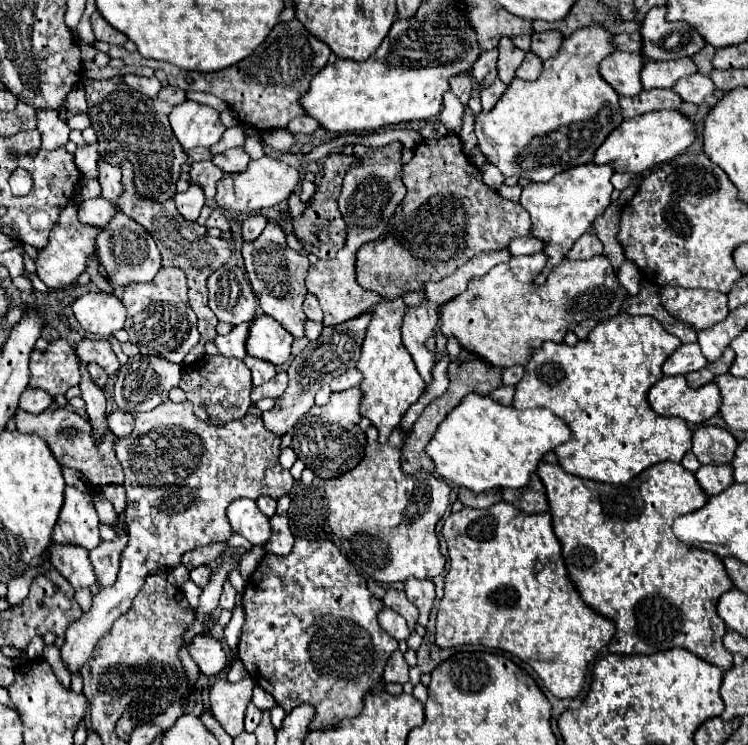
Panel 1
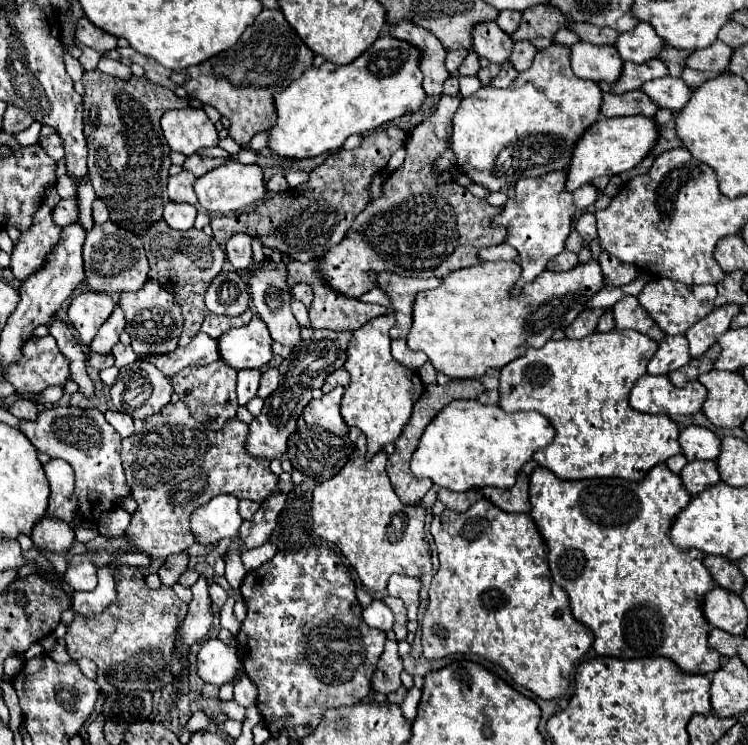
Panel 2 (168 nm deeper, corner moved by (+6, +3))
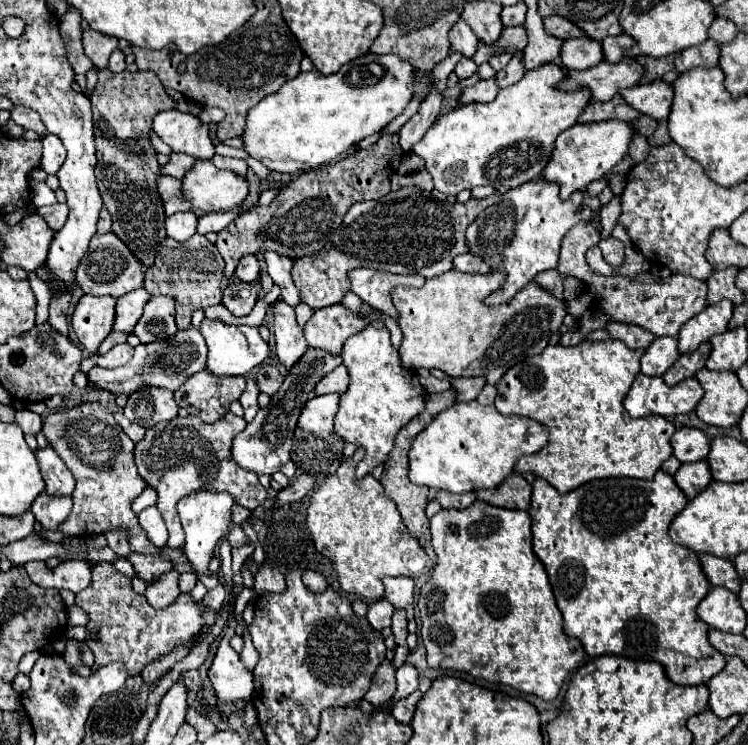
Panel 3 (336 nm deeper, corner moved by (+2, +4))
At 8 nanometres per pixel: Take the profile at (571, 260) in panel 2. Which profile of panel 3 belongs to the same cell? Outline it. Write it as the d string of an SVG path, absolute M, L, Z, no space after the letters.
M557 268L547 270L547 272L539 272L539 276L535 276L535 282L543 284L543 288L553 292L557 298L563 298L563 276Z

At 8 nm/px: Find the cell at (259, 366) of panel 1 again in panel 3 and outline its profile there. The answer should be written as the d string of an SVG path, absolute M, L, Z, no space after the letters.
M247 378L247 388L245 388L245 392L241 394L241 398L239 398L239 402L241 402L243 410L245 410L245 420L247 420L247 422L251 422L251 420L255 418L257 410L259 410L257 396L259 396L259 386L255 384L253 378Z

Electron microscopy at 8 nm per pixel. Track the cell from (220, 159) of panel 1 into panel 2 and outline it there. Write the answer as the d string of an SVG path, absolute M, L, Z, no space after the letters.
M191 155L191 157L185 159L183 169L187 169L189 173L193 173L193 175L199 177L201 173L205 173L205 171L209 171L209 169L219 167L219 163L223 165L223 163L227 163L227 161L223 161L223 159L203 159L201 155Z

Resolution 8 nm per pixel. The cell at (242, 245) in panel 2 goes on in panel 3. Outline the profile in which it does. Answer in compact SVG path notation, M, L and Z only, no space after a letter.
M251 254L251 256L243 256L243 260L239 260L237 264L237 270L235 270L235 276L243 282L255 282L259 278L259 262L257 258Z

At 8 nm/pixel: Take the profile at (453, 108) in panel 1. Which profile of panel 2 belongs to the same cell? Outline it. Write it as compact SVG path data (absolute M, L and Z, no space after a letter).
M407 23L389 27L389 35L401 41L407 41L409 45L415 45L419 49L421 53L419 69L425 75L423 89L429 97L439 97L443 93L443 83L449 77L443 61L447 51L443 49L443 45L439 45L439 39L433 33L427 33L425 29L419 29L417 25L407 25Z

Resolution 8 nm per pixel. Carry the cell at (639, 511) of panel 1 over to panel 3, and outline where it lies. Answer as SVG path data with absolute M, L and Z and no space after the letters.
M657 470L655 478L649 482L649 480L635 480L635 478L607 478L607 480L593 480L593 482L587 482L567 494L561 494L559 490L555 490L549 482L545 482L543 478L535 478L533 482L533 494L531 494L531 508L529 508L529 514L533 518L533 550L537 554L537 558L545 564L547 568L547 574L549 574L549 582L551 582L551 588L555 592L555 600L557 600L557 606L563 614L563 628L565 628L565 634L567 636L573 636L573 638L579 638L585 646L585 652L589 656L601 656L601 654L621 654L625 658L631 658L631 660L655 660L659 664L663 664L667 676L675 682L675 684L683 684L683 686L697 686L697 684L707 684L715 674L719 674L725 666L725 656L721 652L717 652L709 640L707 640L707 632L709 632L709 626L699 620L695 608L697 604L707 596L707 592L711 590L711 584L709 580L705 578L703 574L703 568L699 564L699 558L693 550L685 548L685 546L679 546L675 544L671 538L669 538L669 524L671 520L687 506L687 496L683 494L683 490L675 484L673 476L663 472L663 470Z

